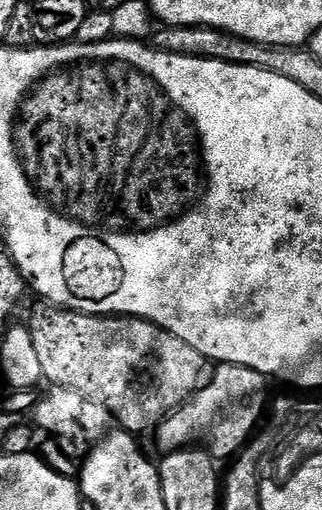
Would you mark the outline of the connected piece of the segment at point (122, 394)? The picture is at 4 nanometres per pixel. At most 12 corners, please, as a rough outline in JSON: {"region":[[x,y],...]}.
{"region":[[51,304],[26,322],[53,387],[129,434],[200,389],[206,359],[143,318]]}

